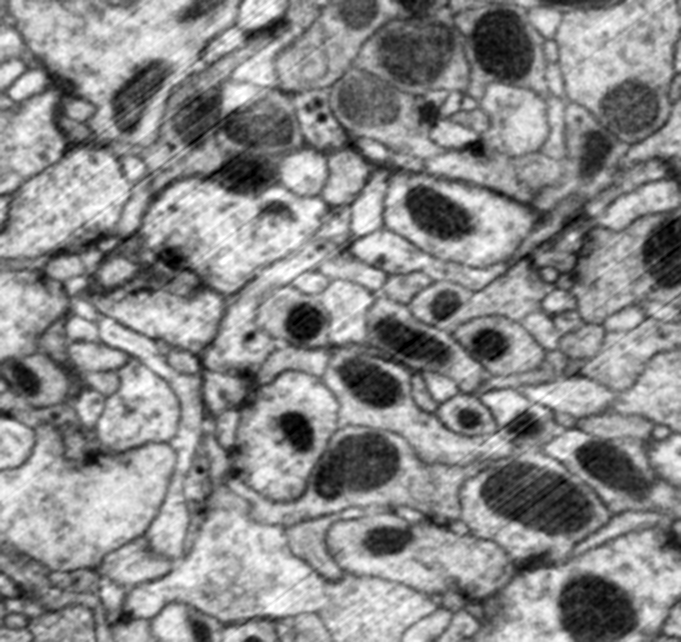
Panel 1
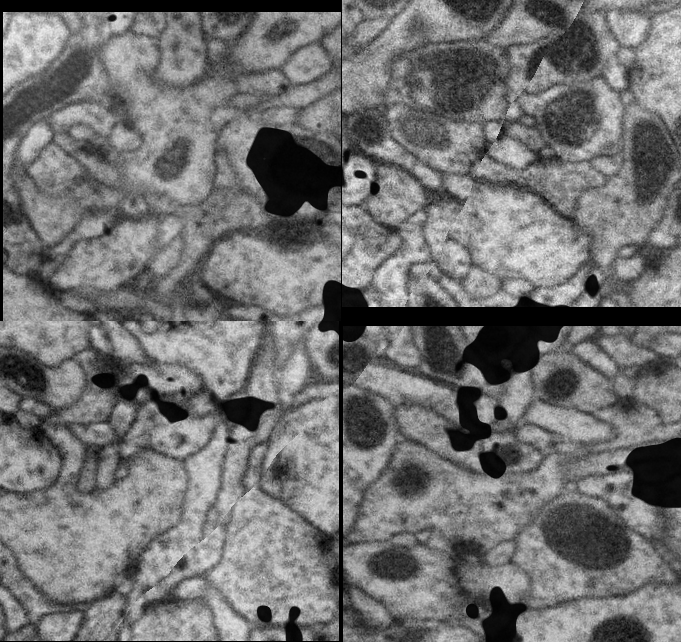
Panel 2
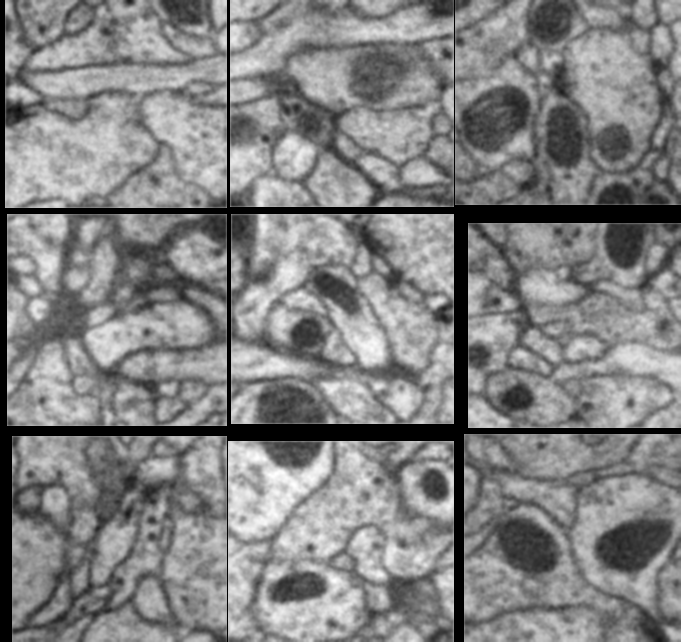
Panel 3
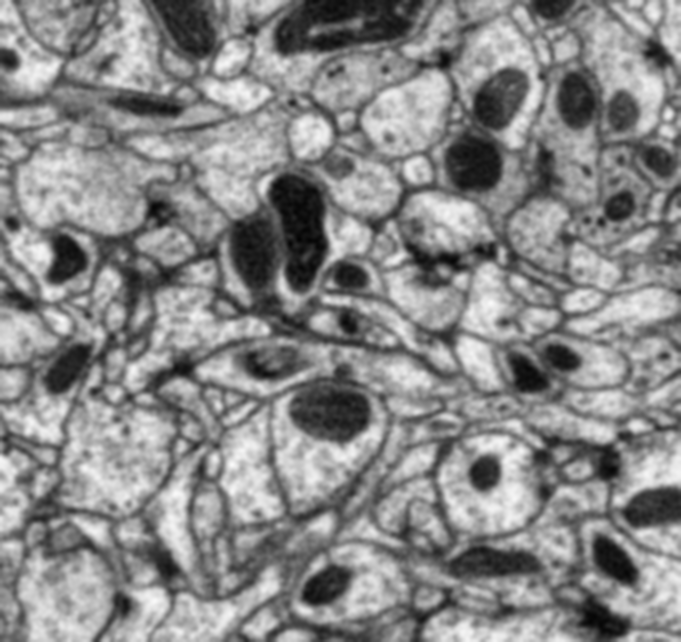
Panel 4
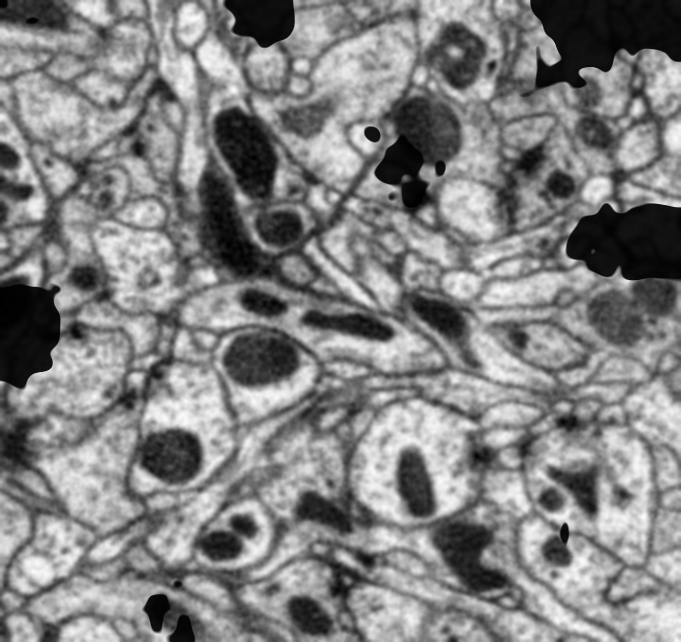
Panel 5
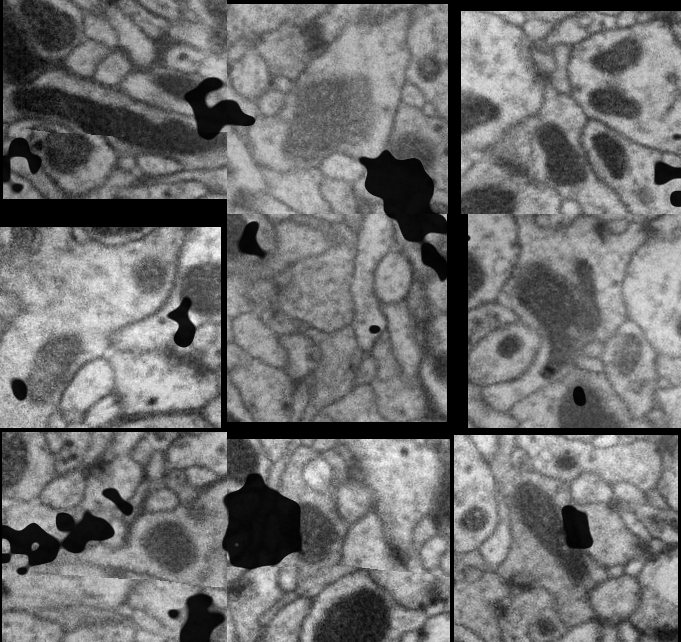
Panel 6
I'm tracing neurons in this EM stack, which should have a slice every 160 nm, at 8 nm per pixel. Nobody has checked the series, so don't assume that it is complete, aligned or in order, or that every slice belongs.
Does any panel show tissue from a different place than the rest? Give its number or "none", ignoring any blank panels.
none

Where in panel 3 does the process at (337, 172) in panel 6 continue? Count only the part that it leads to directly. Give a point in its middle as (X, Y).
(421, 172)

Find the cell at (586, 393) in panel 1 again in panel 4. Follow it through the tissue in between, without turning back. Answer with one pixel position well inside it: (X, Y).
(477, 358)

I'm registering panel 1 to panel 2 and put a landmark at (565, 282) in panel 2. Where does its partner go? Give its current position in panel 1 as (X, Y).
(506, 268)

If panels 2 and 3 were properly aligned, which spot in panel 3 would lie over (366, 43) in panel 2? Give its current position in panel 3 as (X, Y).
(309, 37)

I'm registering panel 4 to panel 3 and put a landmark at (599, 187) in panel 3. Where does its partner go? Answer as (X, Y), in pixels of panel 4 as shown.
(624, 159)

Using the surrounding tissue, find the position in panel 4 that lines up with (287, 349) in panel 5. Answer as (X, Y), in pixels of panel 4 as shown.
(345, 396)

